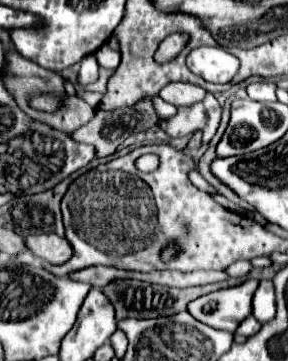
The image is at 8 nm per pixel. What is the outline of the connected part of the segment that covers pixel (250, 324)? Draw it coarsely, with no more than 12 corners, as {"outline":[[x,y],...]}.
{"outline":[[255,316],[247,318],[239,324],[237,334],[253,336],[261,324]]}

